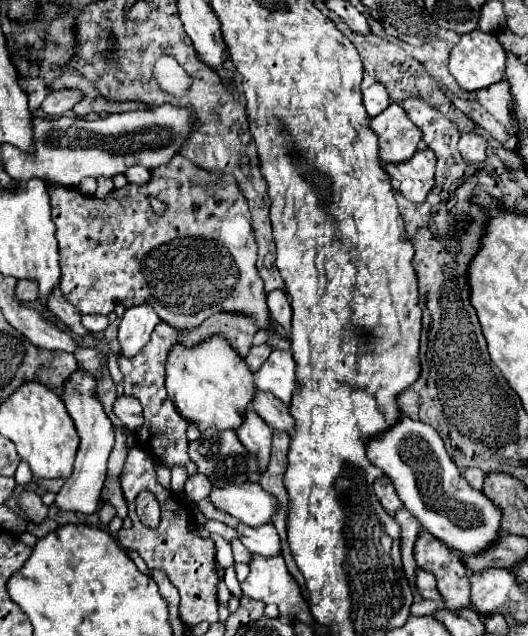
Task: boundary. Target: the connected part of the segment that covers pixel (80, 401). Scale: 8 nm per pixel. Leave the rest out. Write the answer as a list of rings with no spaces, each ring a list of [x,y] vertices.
[[[78,369],[64,385],[62,401],[66,403],[66,409],[80,435],[80,447],[76,453],[72,475],[66,479],[64,487],[58,491],[56,501],[54,501],[62,511],[76,511],[76,513],[86,513],[86,515],[90,515],[98,509],[100,491],[102,491],[102,485],[106,479],[106,463],[108,463],[108,455],[114,445],[114,425],[104,415],[102,403],[96,399],[94,387],[96,387],[96,379],[88,373],[84,373],[82,369]]]

